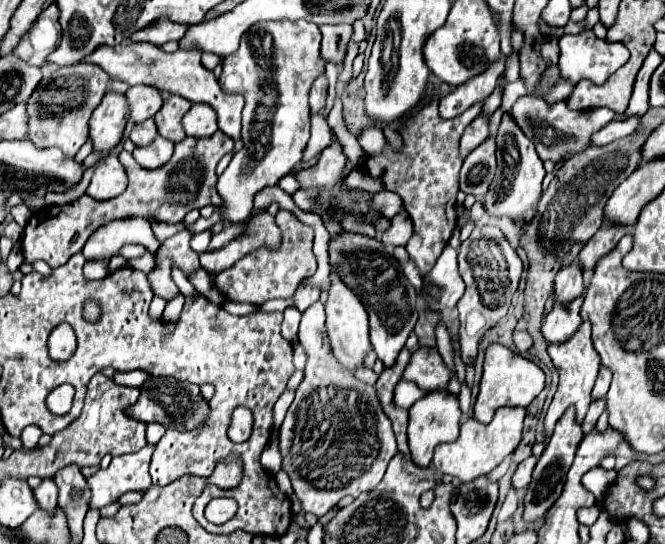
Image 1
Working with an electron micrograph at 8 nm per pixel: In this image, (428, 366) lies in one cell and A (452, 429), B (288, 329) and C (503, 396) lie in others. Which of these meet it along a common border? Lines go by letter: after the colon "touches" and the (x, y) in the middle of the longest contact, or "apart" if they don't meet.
A: touches (436, 390)
B: apart
C: apart

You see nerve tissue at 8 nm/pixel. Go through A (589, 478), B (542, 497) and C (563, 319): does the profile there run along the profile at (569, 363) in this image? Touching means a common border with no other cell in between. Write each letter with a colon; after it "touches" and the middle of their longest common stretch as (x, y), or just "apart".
A: apart
B: touches (561, 416)
C: touches (570, 337)

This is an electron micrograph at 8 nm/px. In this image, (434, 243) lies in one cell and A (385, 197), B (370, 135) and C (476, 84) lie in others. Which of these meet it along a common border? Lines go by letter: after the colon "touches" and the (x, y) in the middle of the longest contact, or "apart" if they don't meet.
A: touches (397, 195)
B: touches (381, 152)
C: touches (454, 116)

